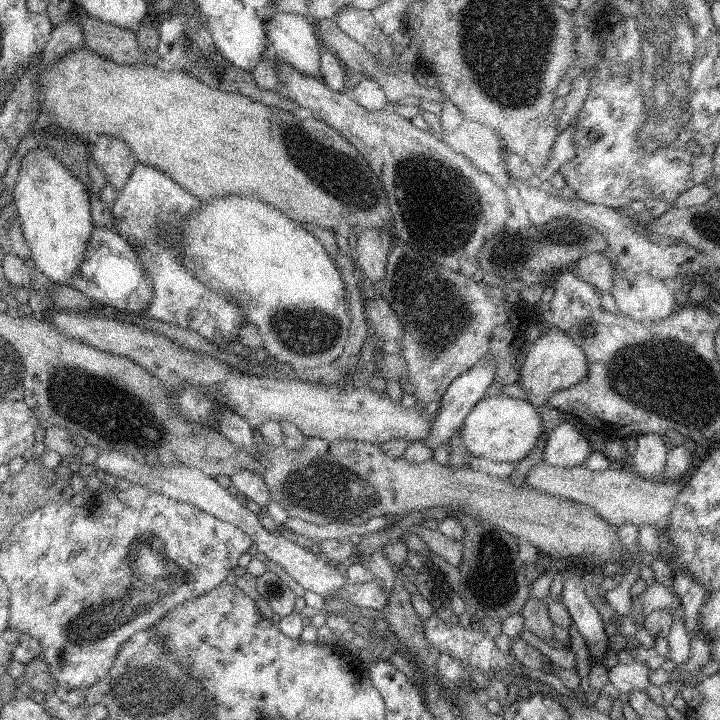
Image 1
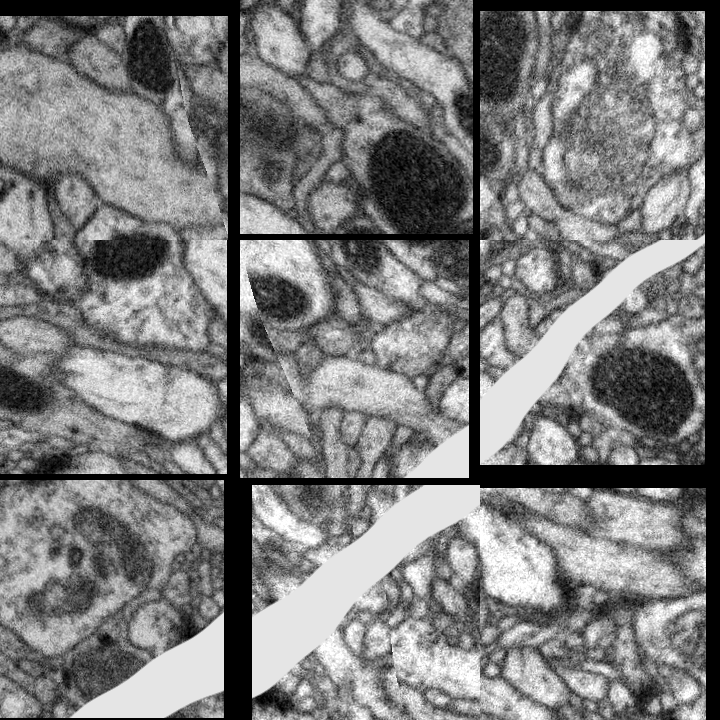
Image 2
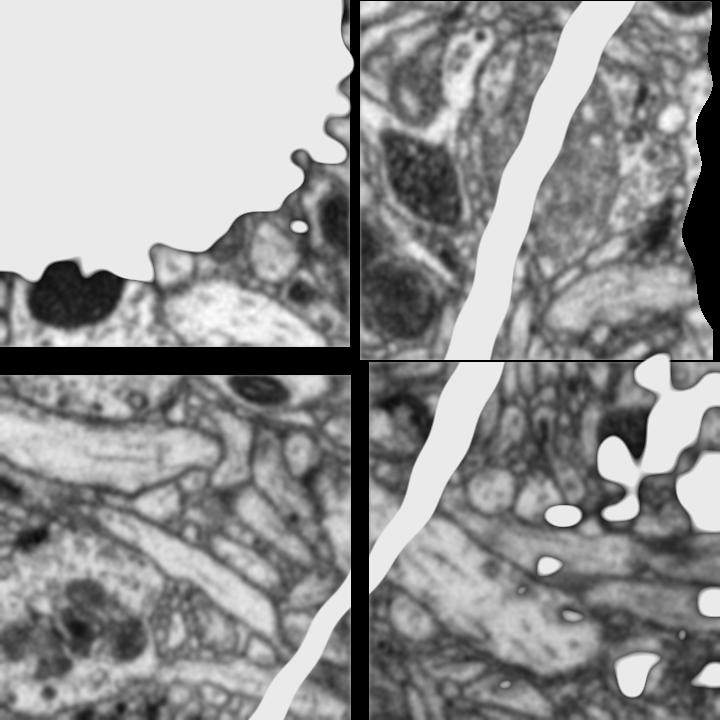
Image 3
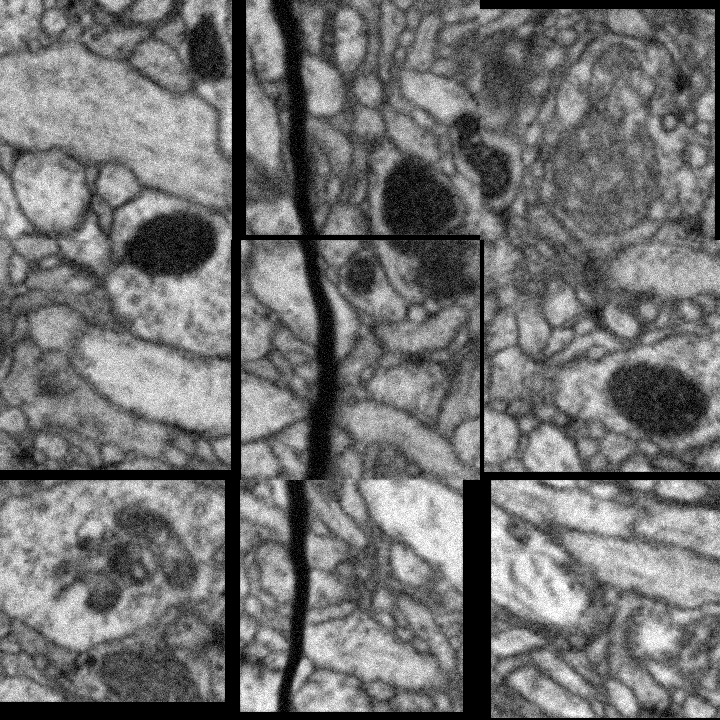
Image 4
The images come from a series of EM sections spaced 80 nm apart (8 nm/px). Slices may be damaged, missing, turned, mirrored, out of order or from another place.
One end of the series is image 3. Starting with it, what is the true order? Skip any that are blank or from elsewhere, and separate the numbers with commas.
3, 4, 2, 1

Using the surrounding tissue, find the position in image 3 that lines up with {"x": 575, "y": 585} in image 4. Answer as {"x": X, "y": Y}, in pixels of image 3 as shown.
{"x": 549, "y": 617}

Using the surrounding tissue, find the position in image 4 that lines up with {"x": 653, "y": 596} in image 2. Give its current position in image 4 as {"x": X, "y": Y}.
{"x": 662, "y": 605}

